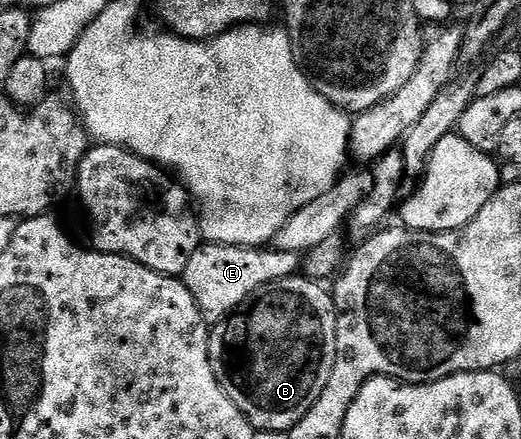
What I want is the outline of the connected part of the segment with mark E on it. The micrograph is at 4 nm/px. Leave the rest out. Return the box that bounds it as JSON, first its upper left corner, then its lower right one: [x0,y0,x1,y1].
[181,243,301,327]

